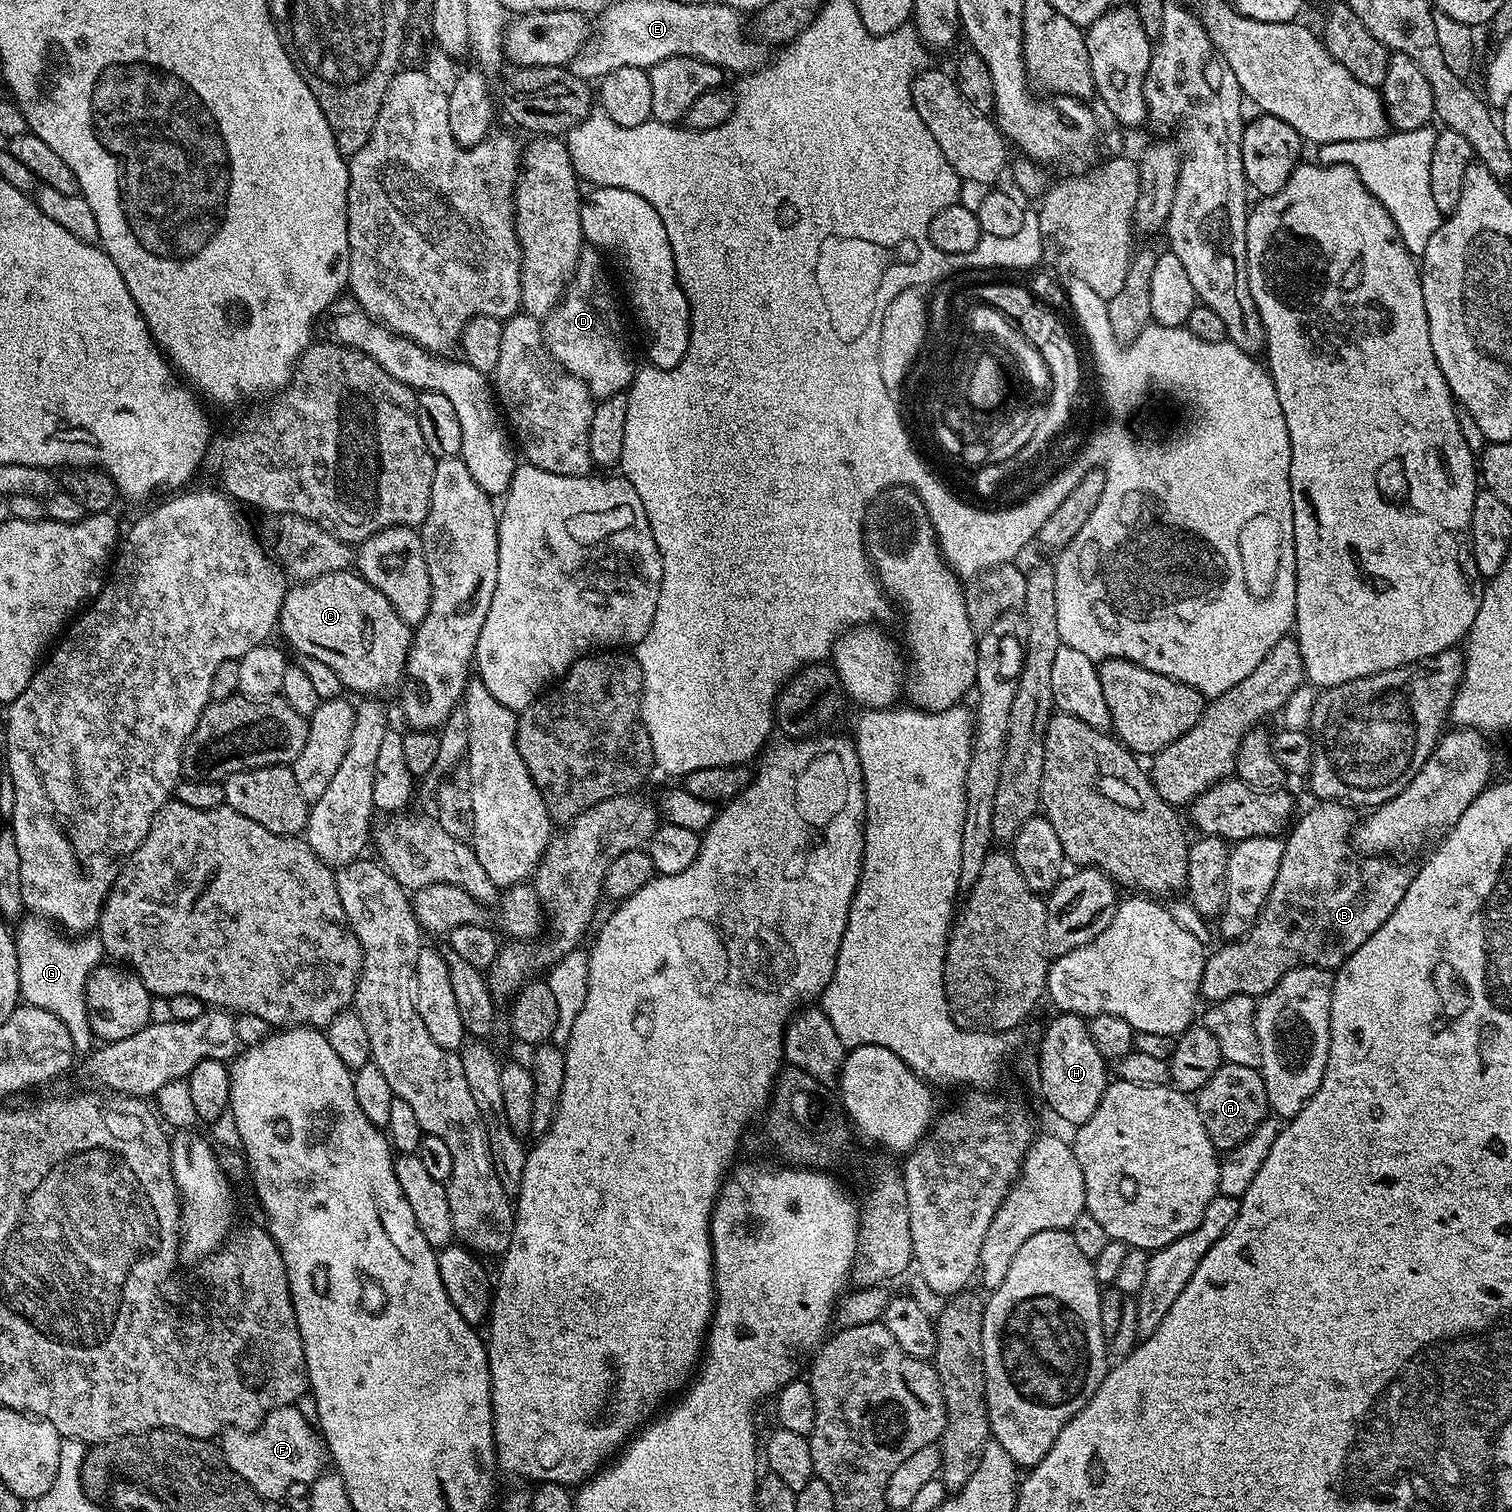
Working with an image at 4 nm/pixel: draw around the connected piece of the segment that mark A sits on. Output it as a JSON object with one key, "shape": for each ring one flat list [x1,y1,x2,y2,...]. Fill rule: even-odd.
{"shape":[[1223,1063,1220,1069,1195,1093,1196,1109,1202,1114,1202,1126,1206,1126,1206,1134,1210,1134,1210,1142,1221,1153,1237,1148,1269,1115,1270,1109,1266,1098,1266,1086,1259,1071,1250,1066,1234,1066]]}

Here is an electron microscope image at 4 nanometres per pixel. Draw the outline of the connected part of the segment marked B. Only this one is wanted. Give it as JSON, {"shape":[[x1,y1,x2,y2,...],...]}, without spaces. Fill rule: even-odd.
{"shape":[[1316,802,1313,805,1313,808,1300,821,1297,819,1291,825,1290,831,1284,840,1282,862,1278,866,1278,878,1274,878,1274,886,1266,898,1264,909,1258,914,1258,918,1252,923,1252,927,1248,929,1248,933,1241,936,1239,940,1230,940,1221,943,1221,948,1213,956,1211,953,1205,959,1204,973,1202,974,1202,982,1200,983,1200,996,1203,999,1206,998,1205,1001,1215,1002,1217,1000,1225,1000,1226,998,1234,998,1235,996,1262,997,1270,990,1274,990,1276,983,1292,968,1327,968,1329,970,1339,968,1341,964,1346,962,1346,958,1350,958,1350,954,1354,954,1354,950,1358,950,1358,946,1362,946,1362,942,1366,942,1366,938,1370,938,1370,934,1374,934,1374,930,1378,930,1378,926,1382,926,1382,922,1386,922,1386,918,1390,918,1390,914,1394,914,1398,902,1402,902,1402,898,1408,889,1409,873,1406,874,1398,865,1391,864,1388,861,1391,859,1381,858,1376,854,1365,855,1363,857,1364,861,1359,864,1352,857,1354,848,1350,843,1350,837,1354,832,1354,819,1352,820,1351,814,1348,813,1351,811,1339,802]]}

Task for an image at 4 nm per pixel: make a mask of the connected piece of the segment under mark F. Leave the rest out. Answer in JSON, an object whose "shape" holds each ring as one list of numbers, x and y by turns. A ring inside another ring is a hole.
{"shape":[[289,1406,279,1408,270,1414,256,1428,229,1428,227,1432,219,1437,218,1447,224,1453,224,1461,248,1483,253,1490,266,1502,272,1500,283,1501,294,1482,302,1482,311,1485,313,1480,320,1477,320,1473,326,1468,326,1449,324,1441,313,1421,301,1414,299,1407]]}

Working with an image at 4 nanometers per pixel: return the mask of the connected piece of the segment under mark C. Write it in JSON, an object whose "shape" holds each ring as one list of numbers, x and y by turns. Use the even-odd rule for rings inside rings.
{"shape":[[345,570,293,583,284,593,278,632,284,635,285,642,294,651,300,652,301,657,309,656,318,662,326,662,326,666,330,666,330,670,338,674,341,685,347,691,349,688,352,692,361,692,361,697,376,698,384,694,380,692,388,692,392,687,393,691,403,681,413,629,399,617,386,595,355,571]]}

